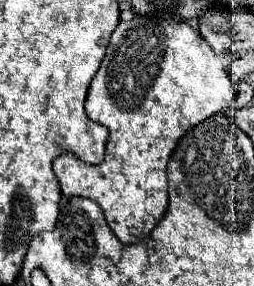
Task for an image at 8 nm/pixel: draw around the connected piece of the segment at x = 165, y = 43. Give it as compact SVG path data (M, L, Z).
M135 16L129 22L119 22L111 34L107 54L93 76L85 100L87 118L109 130L105 160L99 166L91 166L75 160L71 154L59 156L53 162L53 172L59 180L61 194L65 198L81 196L97 202L119 242L139 244L139 240L147 238L167 210L165 168L179 138L209 116L223 112L233 102L233 82L227 74L229 60L229 52L215 54L201 34L187 22L169 24L165 20L147 20L147 16Z

